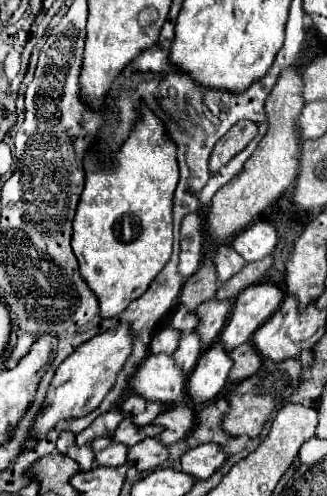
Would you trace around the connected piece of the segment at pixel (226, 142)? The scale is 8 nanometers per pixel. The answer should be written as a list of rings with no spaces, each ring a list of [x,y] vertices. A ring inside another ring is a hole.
[[[240,120],[240,122],[236,122],[236,124],[216,142],[216,146],[214,146],[212,154],[210,154],[210,162],[208,162],[210,174],[216,174],[216,172],[218,172],[222,166],[226,166],[236,154],[240,154],[240,152],[248,146],[248,142],[256,136],[256,132],[258,132],[258,128],[256,128],[254,122],[250,122],[250,120]]]

